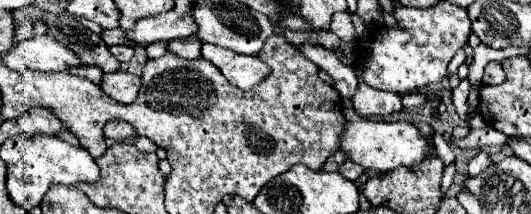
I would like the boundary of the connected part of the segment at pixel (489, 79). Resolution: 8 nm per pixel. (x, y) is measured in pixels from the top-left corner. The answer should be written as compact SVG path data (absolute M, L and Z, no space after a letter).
M489 63L485 67L485 75L483 75L483 85L499 85L505 81L505 71L501 67L501 63Z

